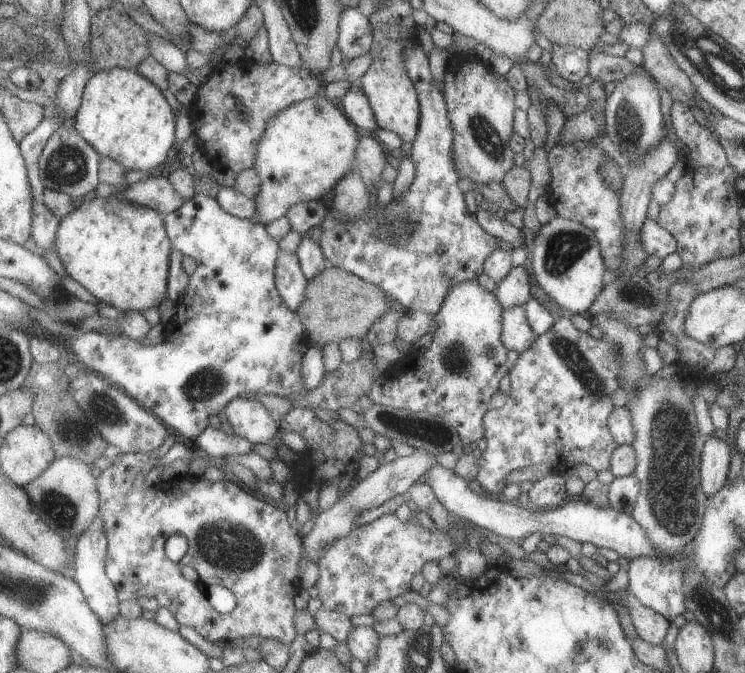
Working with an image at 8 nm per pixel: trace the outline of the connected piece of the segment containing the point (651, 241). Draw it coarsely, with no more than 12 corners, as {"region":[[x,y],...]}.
{"region":[[646,218],[636,236],[643,252],[662,259],[675,239]]}

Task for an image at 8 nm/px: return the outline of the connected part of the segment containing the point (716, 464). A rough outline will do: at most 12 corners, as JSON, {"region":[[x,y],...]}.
{"region":[[709,435],[700,452],[700,485],[707,497],[723,485],[729,447]]}

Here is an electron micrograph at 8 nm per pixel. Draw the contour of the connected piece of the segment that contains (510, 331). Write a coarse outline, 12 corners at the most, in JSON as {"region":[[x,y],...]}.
{"region":[[526,305],[506,308],[503,342],[521,354],[537,338]]}

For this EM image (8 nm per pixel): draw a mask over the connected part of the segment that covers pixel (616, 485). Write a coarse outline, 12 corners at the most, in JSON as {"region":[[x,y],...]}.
{"region":[[633,473],[608,485],[609,508],[631,517],[640,484]]}

